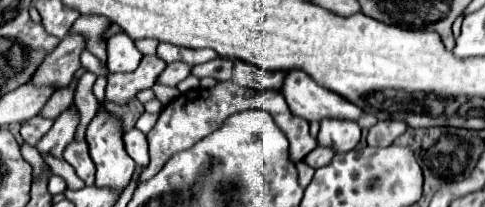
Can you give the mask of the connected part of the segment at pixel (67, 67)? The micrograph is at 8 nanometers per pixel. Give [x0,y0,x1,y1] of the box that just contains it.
[32,34,86,88]

